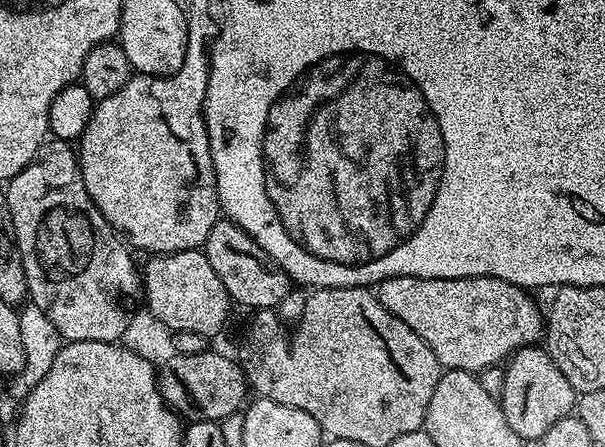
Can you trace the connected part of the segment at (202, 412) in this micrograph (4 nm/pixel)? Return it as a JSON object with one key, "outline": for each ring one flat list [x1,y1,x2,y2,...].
{"outline":[[206,351,199,355,173,353,170,361,159,369,159,388,166,405,189,421,224,421,238,414,246,404,245,372,240,364,221,353]]}

